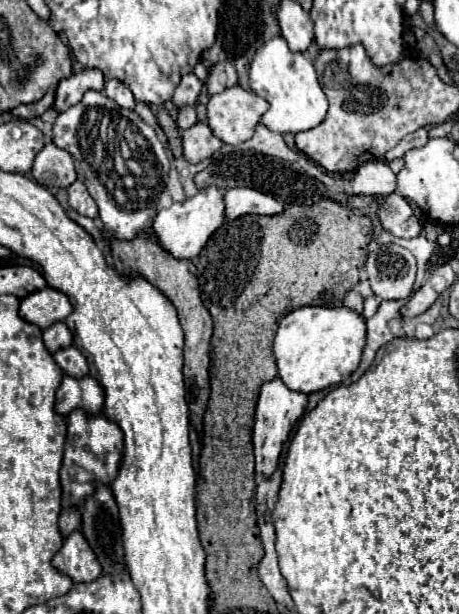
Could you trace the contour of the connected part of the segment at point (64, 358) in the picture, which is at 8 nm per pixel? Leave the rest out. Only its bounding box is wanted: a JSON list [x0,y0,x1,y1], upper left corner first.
[54,346,88,378]

